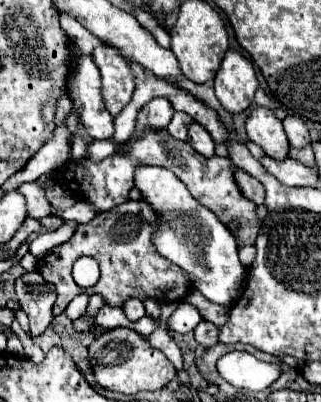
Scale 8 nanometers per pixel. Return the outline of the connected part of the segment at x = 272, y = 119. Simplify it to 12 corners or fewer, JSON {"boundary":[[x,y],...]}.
{"boundary":[[256,107],[246,133],[272,159],[288,157],[288,139],[274,111]]}

